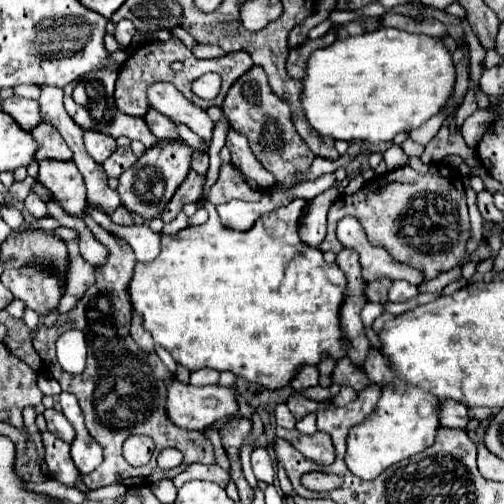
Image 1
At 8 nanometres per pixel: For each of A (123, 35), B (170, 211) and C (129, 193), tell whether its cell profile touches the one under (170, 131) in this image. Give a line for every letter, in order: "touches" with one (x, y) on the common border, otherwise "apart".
A: apart
B: apart
C: touches (169, 140)

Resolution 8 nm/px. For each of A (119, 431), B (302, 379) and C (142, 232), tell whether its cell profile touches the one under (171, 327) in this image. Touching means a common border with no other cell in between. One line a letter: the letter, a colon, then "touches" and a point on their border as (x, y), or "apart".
A: touches (127, 289)
B: touches (299, 370)
C: touches (158, 253)

